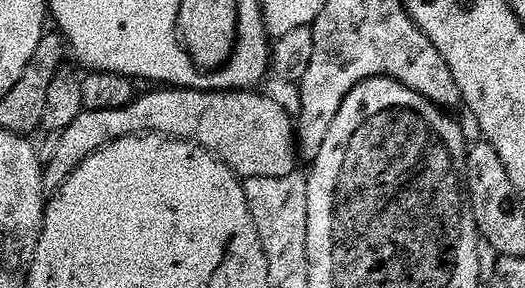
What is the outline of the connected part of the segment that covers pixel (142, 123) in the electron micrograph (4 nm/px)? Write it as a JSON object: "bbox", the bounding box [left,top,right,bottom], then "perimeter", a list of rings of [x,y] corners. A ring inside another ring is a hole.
{"bbox":[43,89,299,193],"perimeter":[[[152,89],[145,94],[138,94],[127,105],[117,109],[99,109],[98,111],[82,111],[67,129],[56,136],[57,144],[53,147],[53,156],[47,159],[43,170],[45,173],[45,190],[55,193],[69,182],[69,175],[87,157],[96,151],[114,143],[116,139],[126,139],[128,135],[144,135],[156,133],[174,139],[188,139],[199,147],[205,148],[226,163],[234,175],[242,180],[251,177],[287,177],[298,170],[299,156],[295,142],[295,123],[282,105],[276,104],[271,96],[265,96],[253,89],[244,91],[190,91],[188,89]]]}

